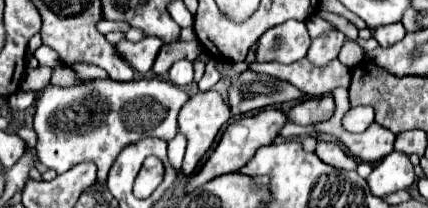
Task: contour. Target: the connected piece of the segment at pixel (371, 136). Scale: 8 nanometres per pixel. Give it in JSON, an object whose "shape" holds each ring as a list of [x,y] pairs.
{"shape":[[[335,88],[331,94],[335,100],[335,114],[331,120],[313,126],[313,130],[333,134],[349,148],[349,152],[355,158],[359,158],[363,162],[371,164],[371,162],[379,162],[385,156],[389,156],[393,152],[395,134],[375,122],[369,126],[369,130],[365,130],[361,134],[351,134],[351,132],[341,130],[341,118],[345,114],[345,88]]]}

